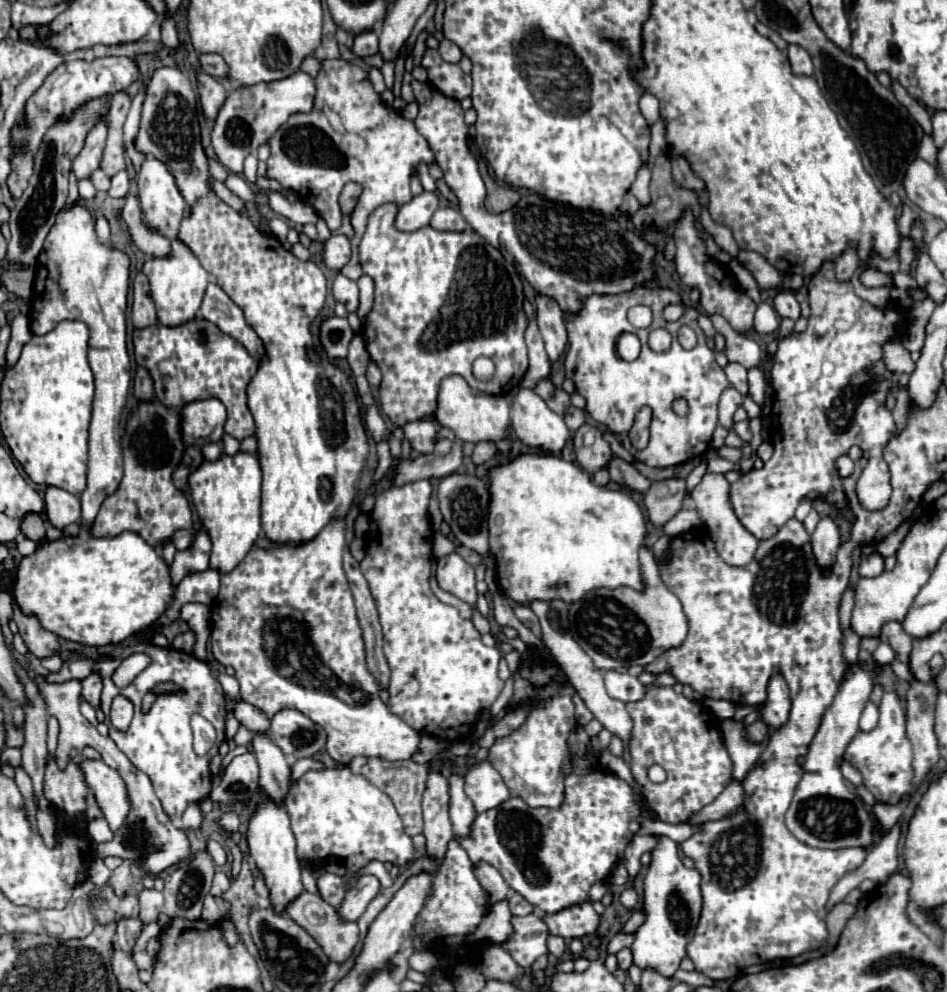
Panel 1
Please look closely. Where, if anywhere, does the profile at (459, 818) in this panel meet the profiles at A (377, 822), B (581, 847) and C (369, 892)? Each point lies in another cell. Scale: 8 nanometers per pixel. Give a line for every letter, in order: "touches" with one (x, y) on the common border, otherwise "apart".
A: apart
B: touches (470, 828)
C: apart

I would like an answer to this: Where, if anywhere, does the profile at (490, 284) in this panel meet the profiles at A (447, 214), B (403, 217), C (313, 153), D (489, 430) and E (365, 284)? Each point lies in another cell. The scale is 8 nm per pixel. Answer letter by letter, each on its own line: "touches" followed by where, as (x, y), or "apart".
A: touches (448, 230)
B: touches (401, 230)
C: touches (365, 230)
D: touches (467, 383)
E: touches (373, 294)

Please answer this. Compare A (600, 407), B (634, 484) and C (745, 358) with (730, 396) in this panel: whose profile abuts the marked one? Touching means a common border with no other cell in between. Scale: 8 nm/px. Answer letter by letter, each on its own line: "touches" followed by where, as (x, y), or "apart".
A: touches (717, 404)
B: apart
C: apart

